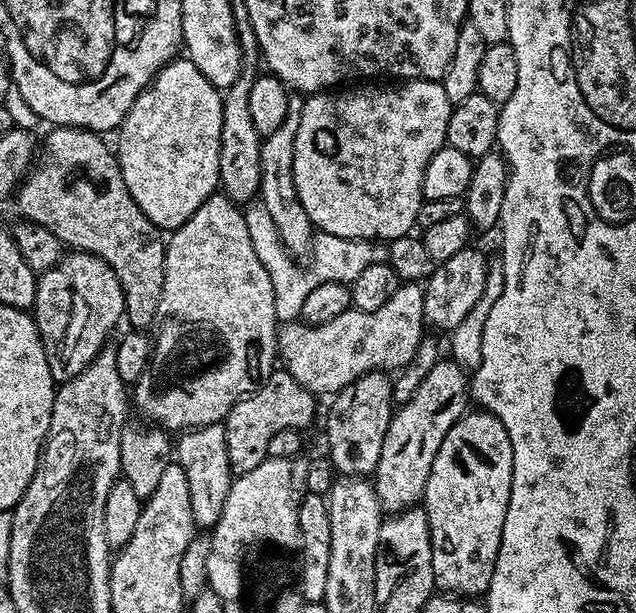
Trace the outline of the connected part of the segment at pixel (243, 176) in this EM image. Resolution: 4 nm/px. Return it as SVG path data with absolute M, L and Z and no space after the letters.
M241 64L240 77L223 94L222 139L220 140L220 185L223 192L237 203L245 203L260 192L259 153L262 138L250 119L250 87L256 82L258 73Z

